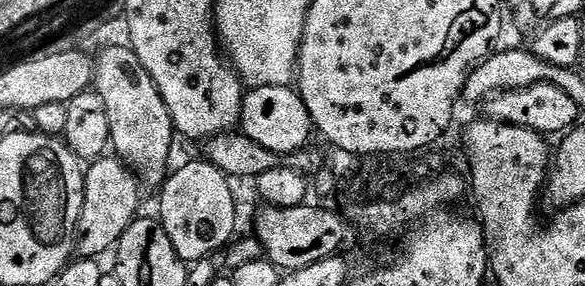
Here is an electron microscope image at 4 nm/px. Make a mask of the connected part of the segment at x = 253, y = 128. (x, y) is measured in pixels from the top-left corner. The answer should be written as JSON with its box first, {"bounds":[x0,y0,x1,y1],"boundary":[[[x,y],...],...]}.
{"bounds":[239,86,313,158],"boundary":[[[261,86],[250,89],[243,97],[239,115],[242,135],[253,138],[257,146],[275,153],[280,158],[302,152],[313,137],[311,115],[298,91],[291,86]]]}

